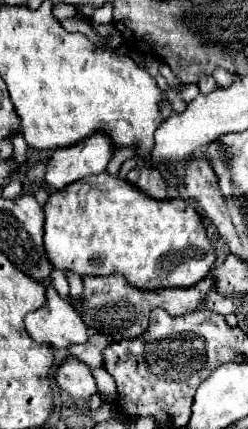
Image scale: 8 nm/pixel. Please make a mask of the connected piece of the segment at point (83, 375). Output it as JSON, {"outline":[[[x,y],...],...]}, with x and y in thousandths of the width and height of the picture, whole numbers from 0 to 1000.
{"outline":[[[266,834],[258,853],[226,867],[234,900],[258,904],[290,928],[355,932],[371,918],[395,914],[387,886],[371,876],[371,858],[339,853],[339,844],[315,844],[315,834]]]}

